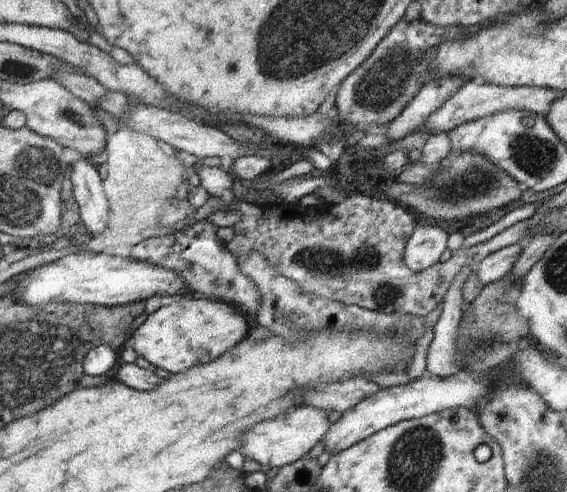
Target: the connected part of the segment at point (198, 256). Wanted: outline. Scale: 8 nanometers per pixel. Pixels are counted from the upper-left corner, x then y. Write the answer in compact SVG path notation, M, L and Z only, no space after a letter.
M202 219L193 225L190 224L181 232L144 239L132 247L130 257L174 270L190 287L193 296L226 301L253 322L259 305L258 289L243 272L240 272L236 257L220 241L216 235L217 230L218 227L208 219Z

